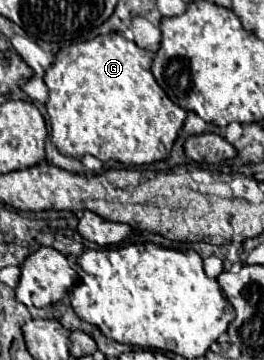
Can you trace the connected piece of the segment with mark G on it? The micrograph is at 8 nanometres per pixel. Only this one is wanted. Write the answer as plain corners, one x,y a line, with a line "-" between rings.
113,32
93,40
63,48
49,68
45,84
49,88
47,114
51,120
51,142
57,150
71,158
91,154
101,162
117,160
125,166
143,166
169,158
173,142
187,118
187,112
173,104
151,74
151,52
139,48
135,42

